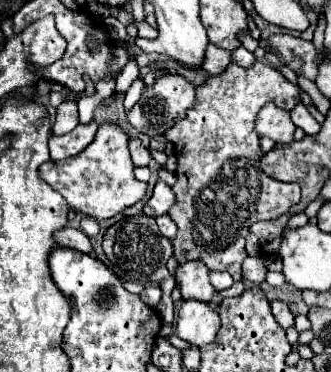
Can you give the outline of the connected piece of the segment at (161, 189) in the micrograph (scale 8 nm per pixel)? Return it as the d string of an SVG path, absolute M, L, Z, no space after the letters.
M158 181L156 187L154 187L154 195L144 205L144 215L148 215L148 217L166 215L174 203L176 203L174 191L164 181Z

